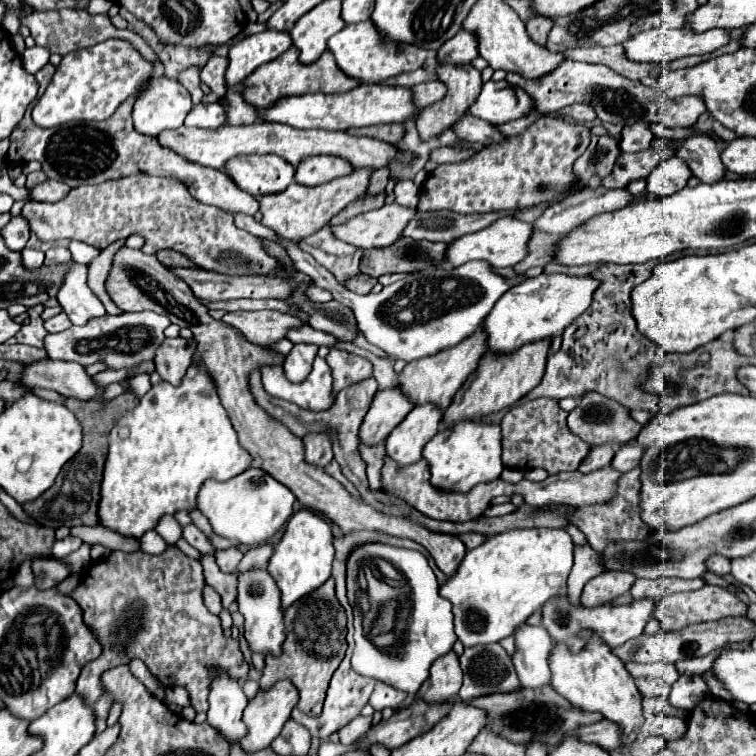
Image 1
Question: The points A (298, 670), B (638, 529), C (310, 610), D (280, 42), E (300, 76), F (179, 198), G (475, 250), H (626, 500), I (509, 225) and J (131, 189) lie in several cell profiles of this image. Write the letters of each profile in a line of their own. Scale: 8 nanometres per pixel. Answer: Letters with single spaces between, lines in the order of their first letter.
A C
B H
D
E
F J
G I

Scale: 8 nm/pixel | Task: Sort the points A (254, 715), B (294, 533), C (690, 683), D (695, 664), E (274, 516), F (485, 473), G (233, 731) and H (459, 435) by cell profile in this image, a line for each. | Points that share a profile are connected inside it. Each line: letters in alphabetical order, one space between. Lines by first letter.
A
B
C
D
E
F H
G

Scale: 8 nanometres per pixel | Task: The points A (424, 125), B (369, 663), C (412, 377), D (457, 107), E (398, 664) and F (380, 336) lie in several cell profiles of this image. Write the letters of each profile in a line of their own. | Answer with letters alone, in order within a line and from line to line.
A D
B E
C
F

